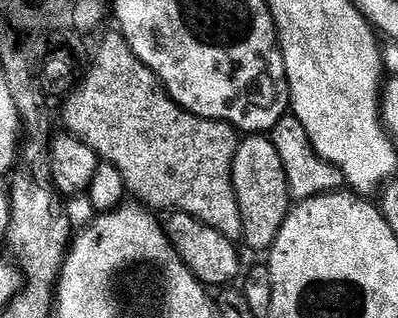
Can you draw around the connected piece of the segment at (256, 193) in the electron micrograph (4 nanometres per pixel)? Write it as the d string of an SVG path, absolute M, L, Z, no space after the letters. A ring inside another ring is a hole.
M249 135L238 144L233 164L233 186L239 203L239 211L243 219L243 245L255 252L264 254L273 248L275 239L283 227L291 208L287 171L283 171L283 159L279 159L279 151L275 151L275 143L269 135Z

